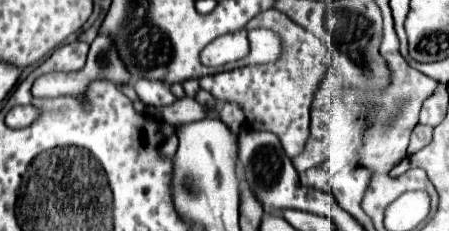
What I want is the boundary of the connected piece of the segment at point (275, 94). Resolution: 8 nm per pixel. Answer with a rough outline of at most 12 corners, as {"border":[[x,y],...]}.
{"border":[[290,23],[282,61],[200,79],[256,131],[304,151],[322,39]]}

